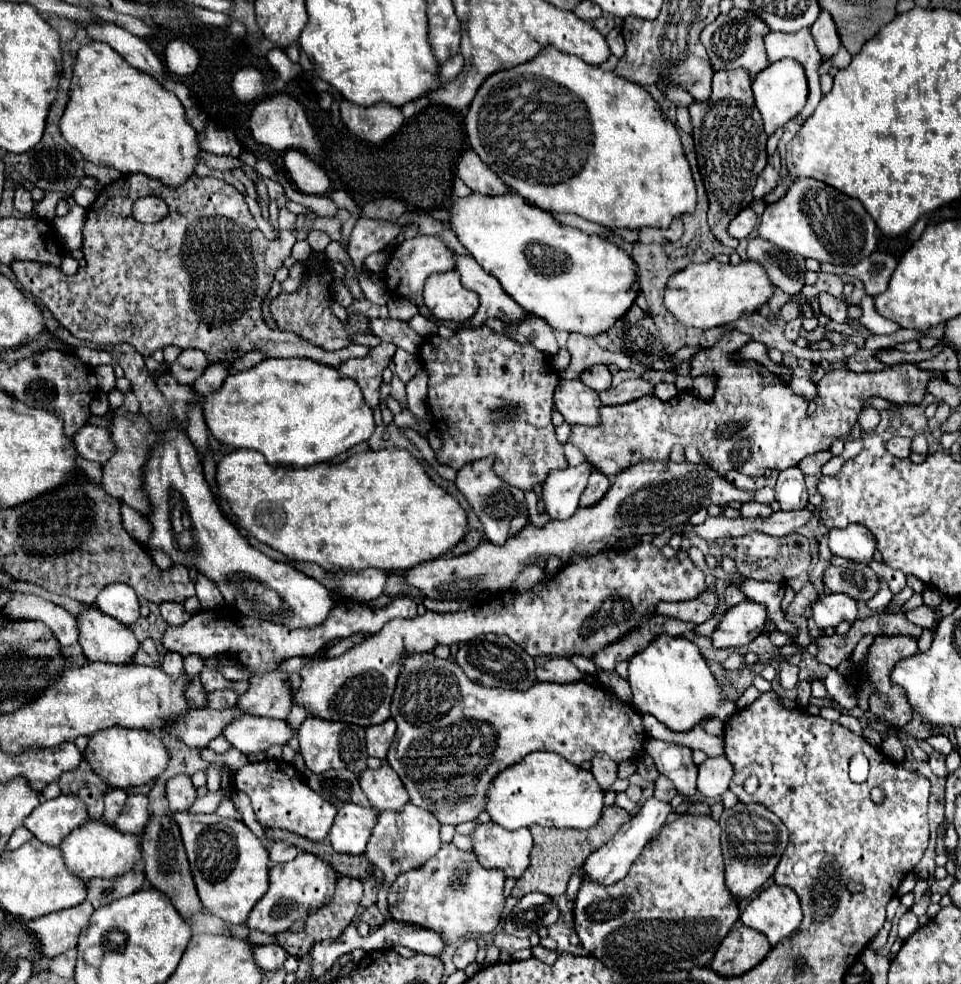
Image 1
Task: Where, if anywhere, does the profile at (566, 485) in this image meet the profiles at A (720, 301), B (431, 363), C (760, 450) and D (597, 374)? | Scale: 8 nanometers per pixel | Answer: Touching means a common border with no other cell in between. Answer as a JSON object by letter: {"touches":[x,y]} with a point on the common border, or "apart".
{"A":"apart","B":{"touches":[552,470]},"C":{"touches":[591,463]},"D":"apart"}

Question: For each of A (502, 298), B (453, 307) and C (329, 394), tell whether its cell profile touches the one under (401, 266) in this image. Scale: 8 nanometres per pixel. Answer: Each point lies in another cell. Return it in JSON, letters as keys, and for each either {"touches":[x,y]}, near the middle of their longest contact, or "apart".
{"A":{"touches":[455,261]},"B":{"touches":[428,277]},"C":"apart"}

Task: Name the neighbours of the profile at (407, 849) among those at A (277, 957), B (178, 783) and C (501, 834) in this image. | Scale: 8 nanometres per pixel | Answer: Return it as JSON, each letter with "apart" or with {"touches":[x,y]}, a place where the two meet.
{"A":"apart","B":"apart","C":"apart"}

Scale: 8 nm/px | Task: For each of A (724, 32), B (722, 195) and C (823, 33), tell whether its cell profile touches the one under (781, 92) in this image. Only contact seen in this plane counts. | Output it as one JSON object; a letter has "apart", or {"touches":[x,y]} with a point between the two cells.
{"A":{"touches":[761,70]},"B":{"touches":[757,108]},"C":"apart"}

